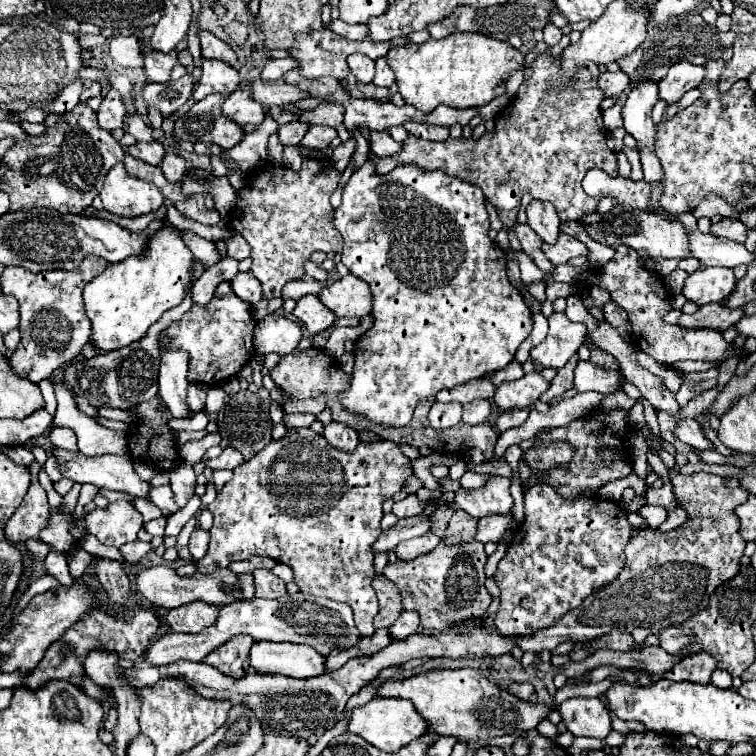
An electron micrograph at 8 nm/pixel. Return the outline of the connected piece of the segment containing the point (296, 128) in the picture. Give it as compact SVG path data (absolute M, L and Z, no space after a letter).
M293 120L293 122L285 124L285 126L281 126L279 132L277 132L277 136L279 136L279 140L281 140L283 146L299 146L299 142L305 136L307 128L309 128L309 124Z

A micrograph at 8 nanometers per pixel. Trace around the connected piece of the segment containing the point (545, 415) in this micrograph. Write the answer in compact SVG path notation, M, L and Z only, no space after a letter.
M587 392L587 394L577 394L573 398L567 398L559 404L553 404L547 412L531 410L531 416L527 418L527 422L523 426L509 428L499 436L499 440L495 444L495 458L501 458L503 452L511 444L519 444L525 438L535 438L535 434L541 430L553 430L557 426L567 426L571 420L587 416L589 412L593 412L599 406L599 402L603 398L607 398L609 395Z

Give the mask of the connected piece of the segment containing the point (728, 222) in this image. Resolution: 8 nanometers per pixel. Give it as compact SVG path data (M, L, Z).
M723 218L723 220L719 220L711 226L713 236L731 238L731 240L741 242L741 244L745 242L745 232L747 232L747 226L741 220L735 220L735 218Z

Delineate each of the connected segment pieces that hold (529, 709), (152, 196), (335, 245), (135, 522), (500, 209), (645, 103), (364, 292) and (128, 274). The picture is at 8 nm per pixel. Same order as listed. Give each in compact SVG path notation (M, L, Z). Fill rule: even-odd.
M473 668L461 670L429 670L403 680L383 680L377 696L411 700L417 712L429 722L435 734L453 736L457 740L489 740L503 734L535 728L549 712L545 704L529 704L501 690Z
M119 162L109 170L105 178L101 200L107 212L135 218L147 212L155 212L165 198L155 184L127 176L123 164Z
M307 158L303 160L303 166L297 172L291 168L267 168L267 166L261 168L259 172L261 174L251 176L247 184L237 192L237 204L231 214L231 226L251 246L251 260L253 260L251 272L263 286L263 298L279 298L283 286L289 280L301 278L305 274L303 262L309 260L309 256L315 250L341 254L343 240L333 224L333 208L329 204L329 198L339 184L341 172L337 172L329 164L321 168L321 160L307 160Z
M125 498L111 502L107 508L95 508L93 512L89 512L85 516L85 522L87 522L87 530L91 534L95 534L101 544L105 544L105 546L117 546L117 548L121 544L127 544L127 542L137 540L137 532L143 526L141 512L129 500L125 500Z
M549 52L537 56L535 62L531 64L531 70L533 70L533 76L521 84L515 100L497 116L495 130L491 134L487 132L479 140L461 136L461 138L449 138L445 142L429 142L429 140L421 140L417 136L409 136L405 140L403 150L397 156L377 158L375 154L371 154L371 158L375 160L377 172L387 174L397 164L411 164L411 162L425 170L441 168L453 178L459 178L459 180L479 186L483 190L483 194L491 200L491 204L497 208L497 214L507 228L511 228L515 224L517 212L511 212L511 210L519 208L525 192L529 192L537 200L553 202L553 206L557 208L557 214L563 222L565 220L581 222L585 216L593 214L599 204L599 200L585 196L585 192L583 192L581 182L587 170L601 168L610 176L618 175L617 158L615 158L615 152L611 152L607 148L607 140L605 140L607 134L605 134L603 116L601 116L601 100L605 98L605 94L601 92L601 88L597 86L597 80L591 78L589 72L581 72L581 80L577 80L579 82L577 88L564 86L565 76L561 76L559 72L559 60Z
M645 78L639 80L637 86L629 92L627 102L623 104L623 128L635 136L641 144L641 164L643 174L649 184L657 184L661 180L661 164L653 156L653 140L655 140L655 124L651 120L651 108L659 100L659 82Z
M347 274L335 280L331 286L325 286L319 294L319 300L337 316L337 318L363 318L373 308L373 294L365 280Z
M167 220L155 234L151 234L147 238L143 254L129 256L127 260L121 260L117 264L109 264L105 268L105 272L101 276L97 276L93 282L89 282L83 290L85 312L91 320L91 342L95 344L95 348L99 348L101 352L109 352L109 350L129 346L131 342L145 336L149 326L153 322L157 322L165 310L169 310L169 308L181 304L181 300L185 300L191 280L193 280L193 270L191 270L193 264L195 264L195 258L193 258L191 250L187 248L187 244L183 242L181 230Z

